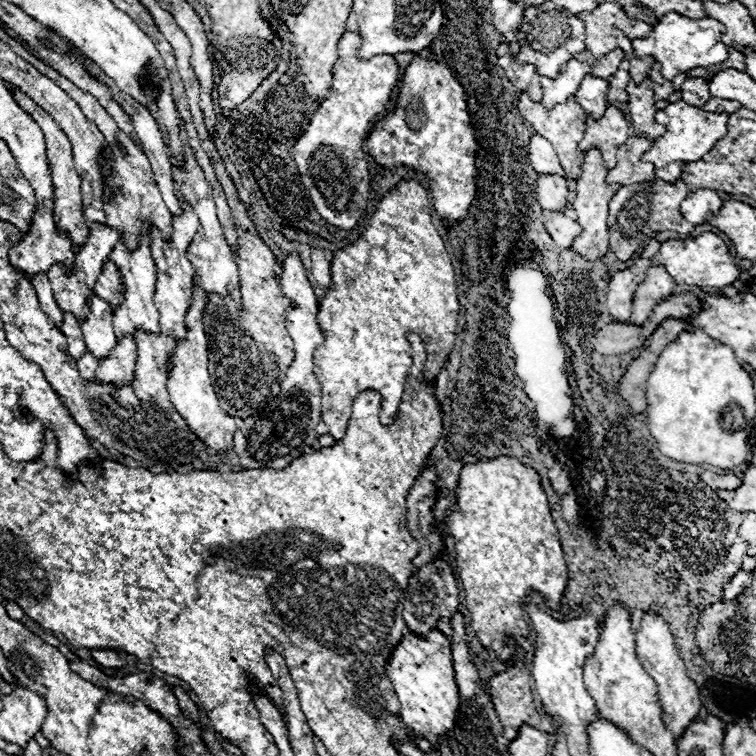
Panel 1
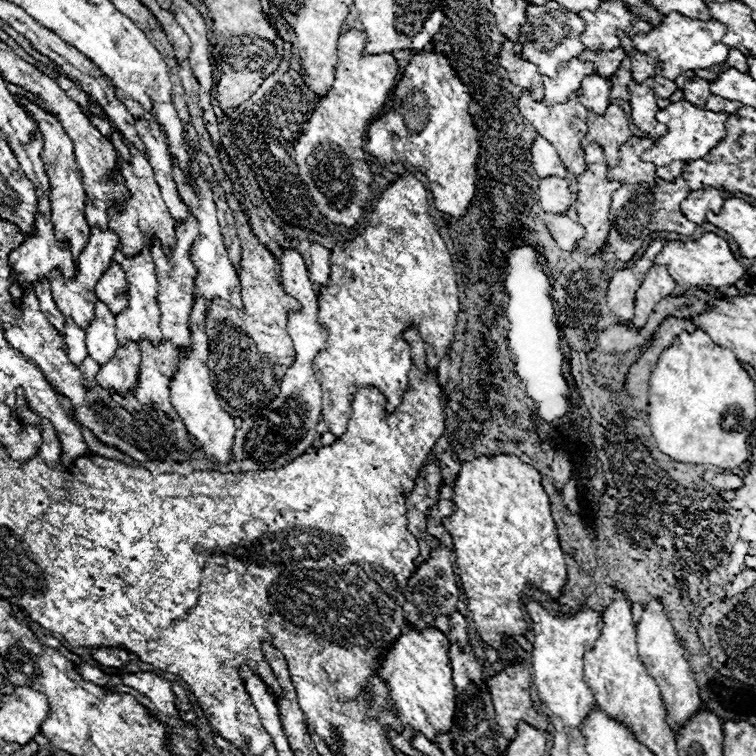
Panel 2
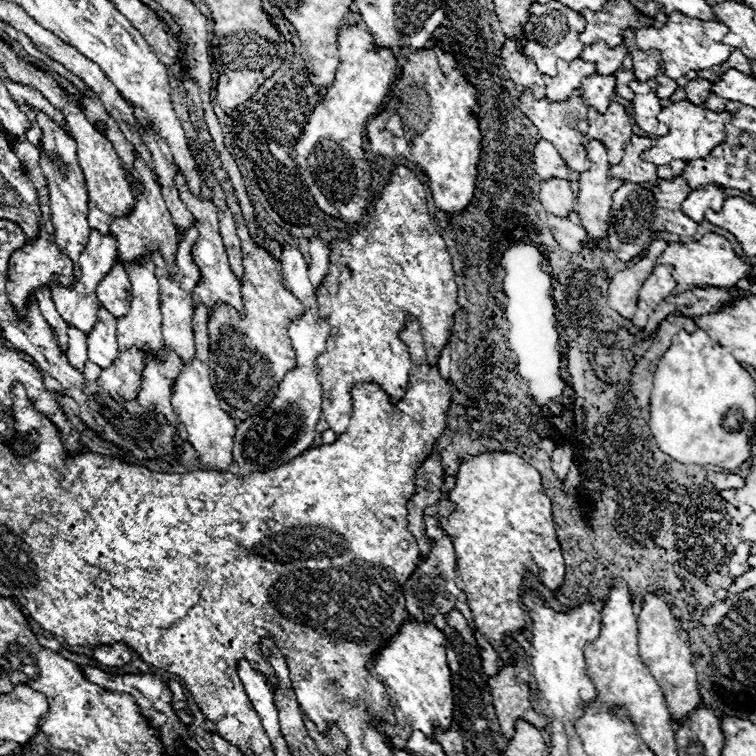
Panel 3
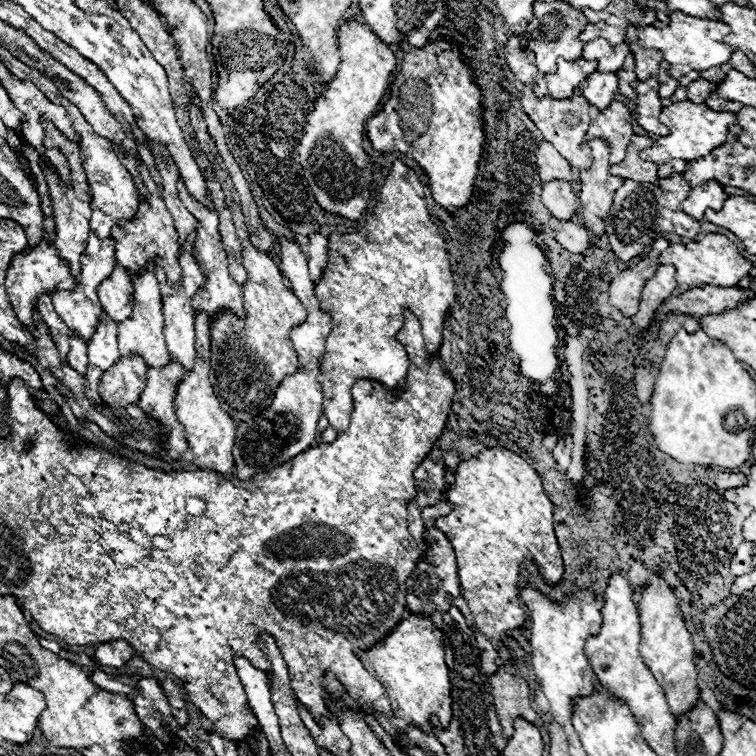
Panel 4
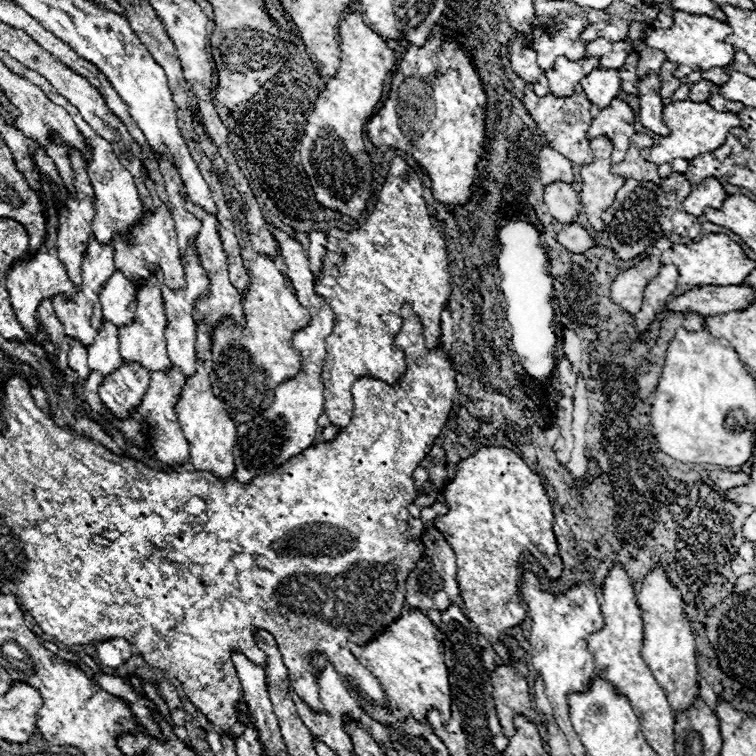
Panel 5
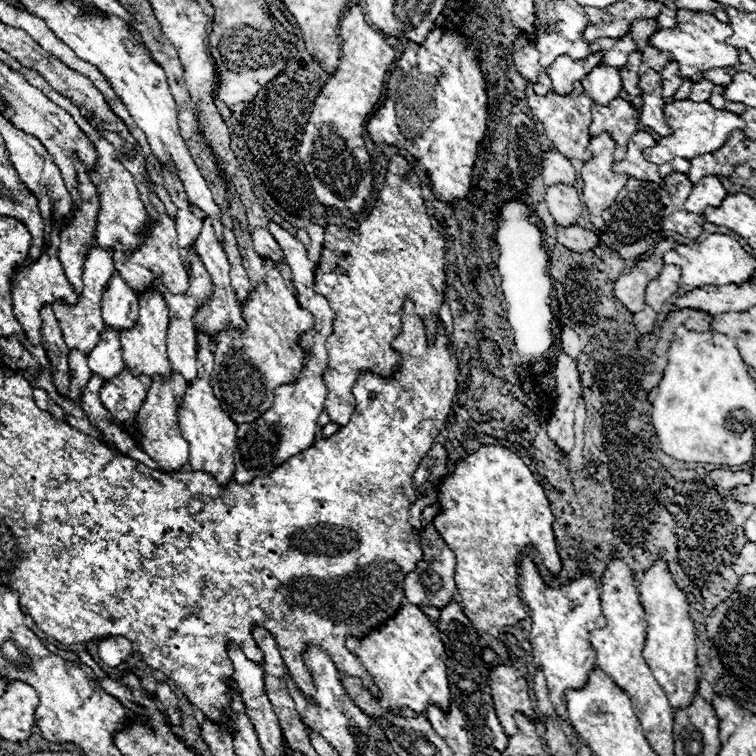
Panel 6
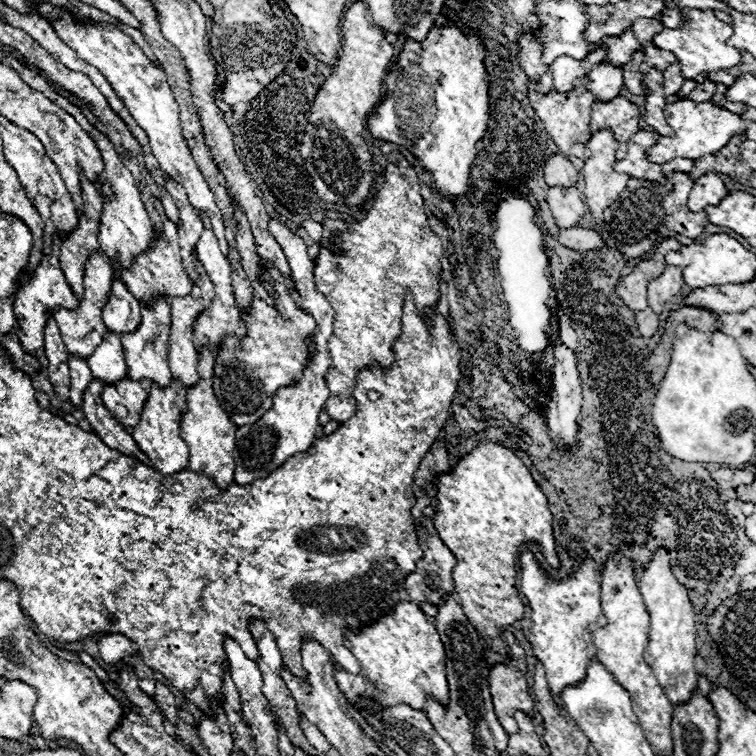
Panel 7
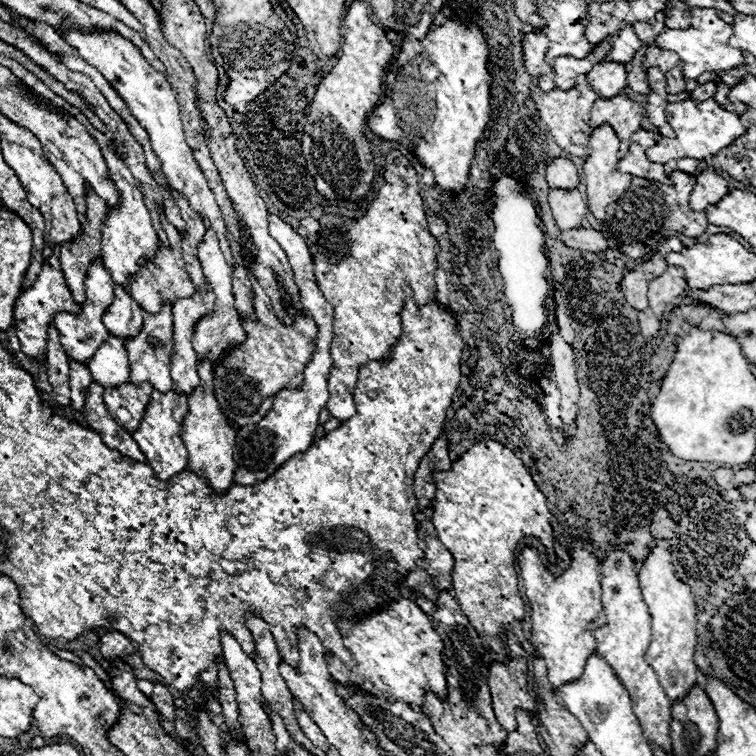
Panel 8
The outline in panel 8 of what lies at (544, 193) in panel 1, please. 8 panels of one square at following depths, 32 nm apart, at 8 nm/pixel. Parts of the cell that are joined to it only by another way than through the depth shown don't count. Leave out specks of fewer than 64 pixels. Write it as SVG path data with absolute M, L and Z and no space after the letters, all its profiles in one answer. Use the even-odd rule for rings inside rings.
M552 188L548 192L548 204L550 204L552 216L556 220L556 226L560 230L578 228L588 214L588 206L576 188L574 190Z

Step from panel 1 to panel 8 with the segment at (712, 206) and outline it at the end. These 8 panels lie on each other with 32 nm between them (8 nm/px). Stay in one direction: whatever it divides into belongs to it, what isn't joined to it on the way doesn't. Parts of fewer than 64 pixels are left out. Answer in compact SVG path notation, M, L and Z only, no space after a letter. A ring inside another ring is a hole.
M704 172L696 178L696 186L690 194L688 204L694 212L702 212L706 210L706 206L718 204L728 192L728 184L722 176L718 176L716 172Z

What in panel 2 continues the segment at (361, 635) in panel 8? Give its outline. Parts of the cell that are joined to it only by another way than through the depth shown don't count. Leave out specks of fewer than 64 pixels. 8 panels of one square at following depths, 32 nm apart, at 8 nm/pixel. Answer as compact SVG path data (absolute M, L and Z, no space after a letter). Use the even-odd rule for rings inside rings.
M406 626L406 632L386 654L380 670L380 676L388 678L392 698L396 698L400 722L406 722L414 732L422 732L432 742L438 734L446 734L454 724L456 690L452 682L448 646L448 638L436 628L418 632Z

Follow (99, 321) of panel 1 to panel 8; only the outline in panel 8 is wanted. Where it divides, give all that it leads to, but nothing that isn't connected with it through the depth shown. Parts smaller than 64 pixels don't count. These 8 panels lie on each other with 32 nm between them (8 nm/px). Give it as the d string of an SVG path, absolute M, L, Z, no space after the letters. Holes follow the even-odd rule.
M110 334L104 346L100 346L100 350L96 350L96 354L88 360L88 368L92 372L94 382L98 382L104 388L128 382L130 366L122 340Z

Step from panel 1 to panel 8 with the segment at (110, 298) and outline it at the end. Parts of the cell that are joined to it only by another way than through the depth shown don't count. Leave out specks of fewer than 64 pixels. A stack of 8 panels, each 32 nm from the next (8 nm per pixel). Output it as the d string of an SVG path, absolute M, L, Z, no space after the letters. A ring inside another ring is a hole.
M114 284L114 298L104 310L104 326L110 334L118 338L136 336L142 326L142 308L140 304L118 284Z

